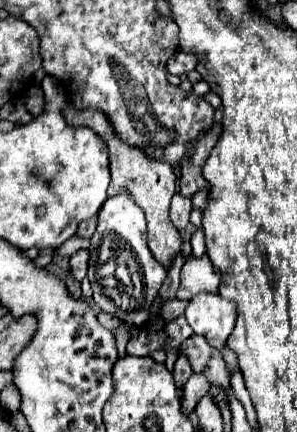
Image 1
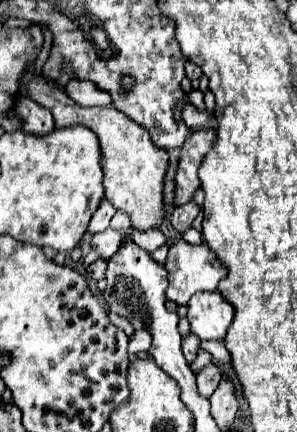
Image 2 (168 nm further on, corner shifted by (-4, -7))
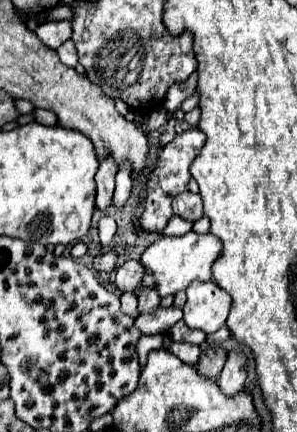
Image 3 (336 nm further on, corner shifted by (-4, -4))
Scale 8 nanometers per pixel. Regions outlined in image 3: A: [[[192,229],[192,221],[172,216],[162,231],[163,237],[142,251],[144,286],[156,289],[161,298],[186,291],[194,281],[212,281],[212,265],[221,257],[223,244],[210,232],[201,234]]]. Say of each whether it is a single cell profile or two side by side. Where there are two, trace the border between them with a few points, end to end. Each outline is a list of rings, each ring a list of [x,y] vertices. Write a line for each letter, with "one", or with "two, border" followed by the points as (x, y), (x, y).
A: two, border (191, 230), (179, 236), (163, 236)

